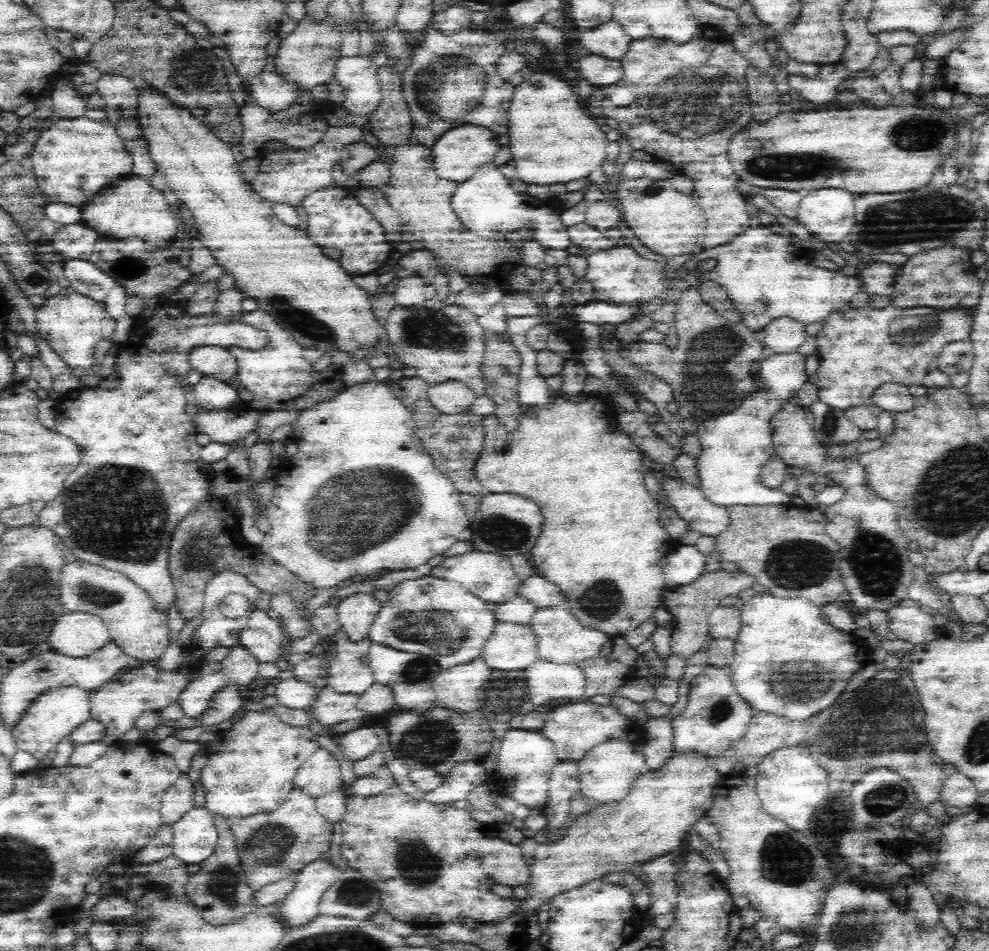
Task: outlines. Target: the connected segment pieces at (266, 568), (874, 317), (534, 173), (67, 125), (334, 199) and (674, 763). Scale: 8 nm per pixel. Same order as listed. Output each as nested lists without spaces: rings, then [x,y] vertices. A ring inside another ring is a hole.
[[[211,490],[204,492],[184,517],[168,542],[168,570],[175,588],[174,603],[185,621],[201,615],[207,584],[224,571],[244,575],[259,591],[271,595],[288,590],[299,596],[299,600],[310,600],[320,592],[260,546],[246,543],[240,532],[240,518],[224,497],[216,496]]]
[[[845,301],[842,306],[832,310],[832,314],[824,316],[822,329],[814,337],[819,368],[817,369],[819,400],[832,408],[844,409],[862,407],[872,404],[871,398],[880,386],[888,383],[921,385],[931,389],[952,388],[952,380],[947,374],[938,370],[936,358],[940,351],[951,342],[969,338],[972,324],[968,313],[962,309],[951,311],[936,310],[930,307],[887,306],[853,306]]]
[[[533,72],[515,90],[508,110],[508,136],[518,180],[536,186],[570,184],[602,166],[606,158],[606,134],[588,116],[566,81]]]
[[[87,117],[55,118],[50,128],[38,134],[34,140],[32,152],[29,154],[33,162],[33,171],[39,179],[40,189],[52,203],[78,204],[82,206],[97,193],[112,185],[122,177],[132,175],[132,157],[128,154],[123,140],[114,125]]]
[[[336,183],[328,184],[325,188],[309,193],[299,205],[306,212],[305,232],[307,235],[321,247],[336,248],[340,252],[339,263],[353,276],[376,271],[386,263],[389,255],[396,247],[386,238],[386,231],[380,221],[357,200],[355,188],[340,188]]]
[[[692,748],[684,753],[670,756],[660,768],[648,771],[639,776],[632,785],[628,796],[622,800],[595,805],[596,810],[586,816],[579,816],[568,826],[568,832],[561,840],[553,843],[537,843],[532,837],[525,837],[520,843],[523,855],[532,860],[532,888],[528,890],[529,900],[524,906],[526,915],[535,915],[539,907],[548,904],[548,900],[560,892],[586,885],[590,880],[602,879],[608,872],[635,870],[650,856],[677,852],[684,838],[712,806],[713,789],[719,780],[724,778],[718,769],[718,761],[702,748]]]

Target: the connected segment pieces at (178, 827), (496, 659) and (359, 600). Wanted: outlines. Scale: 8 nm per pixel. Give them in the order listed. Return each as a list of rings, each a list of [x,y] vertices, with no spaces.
[[[192,807],[171,827],[172,854],[186,864],[200,865],[214,854],[219,842],[218,825],[206,807]]]
[[[498,621],[481,657],[496,670],[529,668],[539,658],[536,635],[529,625]]]
[[[356,593],[340,601],[337,615],[343,631],[352,642],[369,638],[369,630],[379,606],[377,599],[368,593]]]

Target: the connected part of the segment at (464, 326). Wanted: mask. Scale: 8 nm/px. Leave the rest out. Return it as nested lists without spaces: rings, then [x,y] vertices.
[[[434,297],[433,299],[424,299],[421,304],[414,305],[408,308],[404,308],[398,305],[394,305],[391,313],[389,314],[387,320],[387,337],[390,340],[390,349],[397,354],[397,358],[400,362],[403,362],[405,366],[410,366],[410,368],[416,368],[416,377],[425,380],[429,387],[438,384],[451,383],[456,381],[456,383],[464,384],[466,388],[473,393],[473,395],[478,396],[485,395],[485,388],[487,387],[486,376],[484,376],[483,371],[483,360],[485,358],[486,352],[486,331],[481,327],[478,319],[474,315],[470,314],[468,310],[464,307],[459,307],[453,303],[453,300],[442,300]]]

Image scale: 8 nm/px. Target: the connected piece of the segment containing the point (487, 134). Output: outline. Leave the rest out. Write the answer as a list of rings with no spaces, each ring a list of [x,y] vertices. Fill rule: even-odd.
[[[455,125],[440,136],[431,151],[438,176],[444,180],[461,183],[470,180],[481,166],[492,162],[498,148],[500,148],[498,138],[487,128],[474,125],[460,125],[459,127]]]

